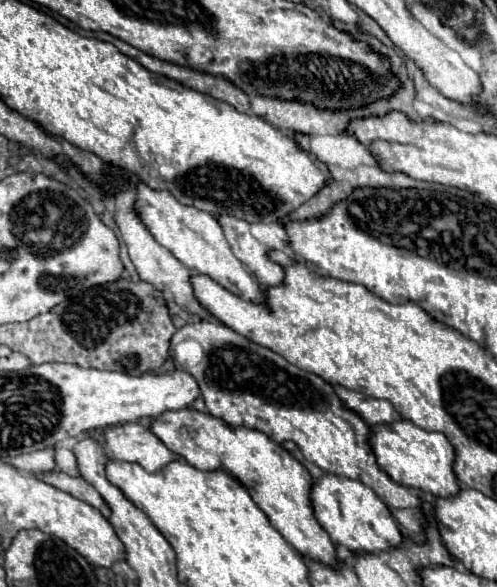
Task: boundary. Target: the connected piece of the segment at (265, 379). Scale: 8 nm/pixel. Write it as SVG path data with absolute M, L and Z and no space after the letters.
M196 321L196 323L188 323L180 327L172 335L170 356L176 369L188 371L190 375L194 375L194 379L200 385L200 391L202 391L202 397L206 401L206 409L210 415L220 417L234 427L242 425L242 427L262 431L270 435L270 439L274 439L276 443L294 441L300 447L306 461L318 465L322 471L334 473L340 477L348 477L348 479L358 479L364 485L368 485L382 499L382 503L390 509L398 525L406 529L404 533L414 535L414 539L422 539L422 535L418 535L418 523L422 523L424 517L420 515L418 497L410 493L404 485L394 483L384 471L380 471L376 457L368 445L370 427L354 411L342 405L338 395L334 395L332 385L326 383L322 377L288 363L282 355L238 335L236 331L222 325L220 321Z

